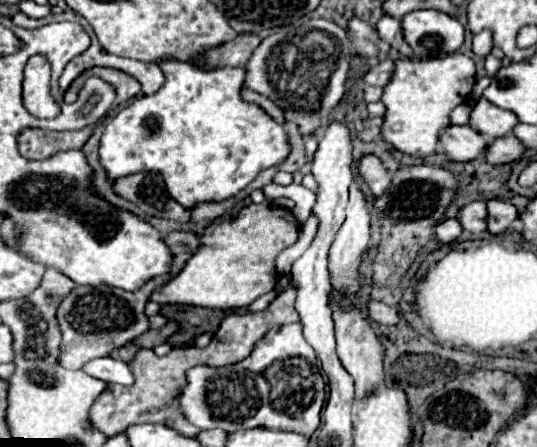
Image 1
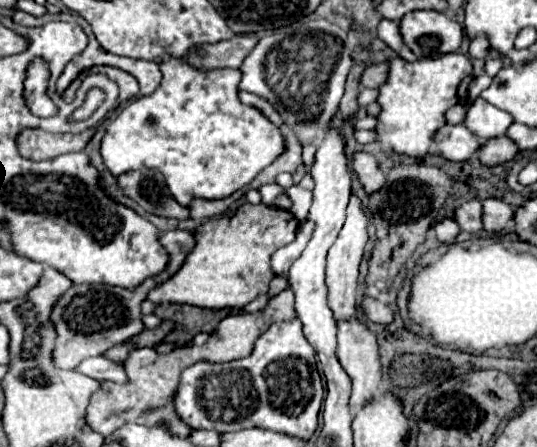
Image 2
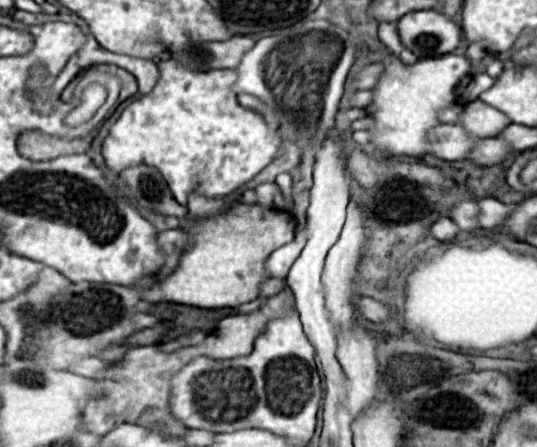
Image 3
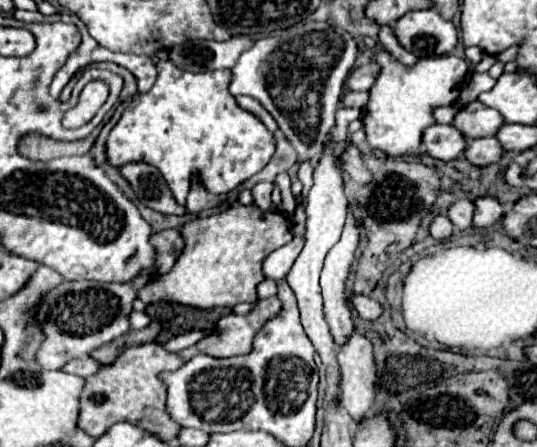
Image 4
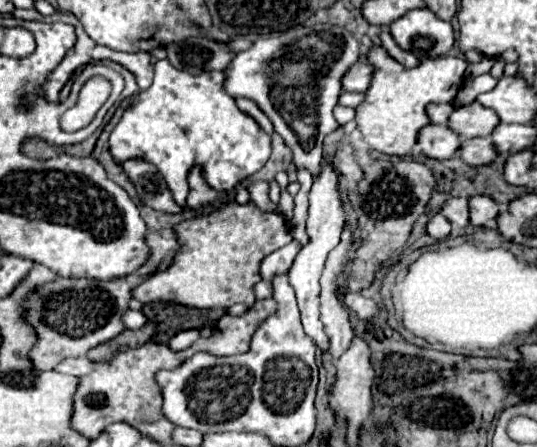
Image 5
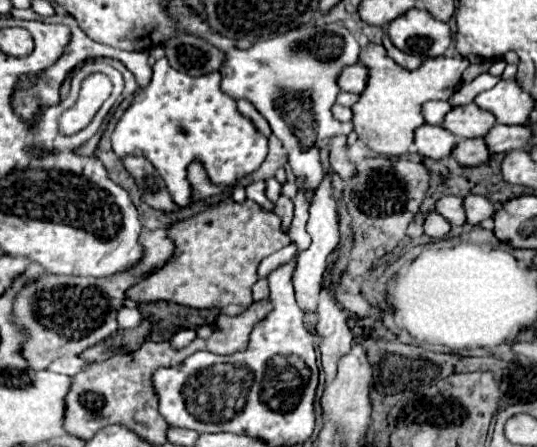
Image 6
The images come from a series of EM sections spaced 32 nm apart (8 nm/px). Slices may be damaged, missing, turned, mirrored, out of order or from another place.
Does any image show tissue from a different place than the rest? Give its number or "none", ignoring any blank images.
none

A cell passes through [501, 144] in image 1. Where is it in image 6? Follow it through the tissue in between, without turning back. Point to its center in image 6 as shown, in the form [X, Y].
[470, 152]

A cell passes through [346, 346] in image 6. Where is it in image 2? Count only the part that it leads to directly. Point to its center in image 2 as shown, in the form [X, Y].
[342, 271]

